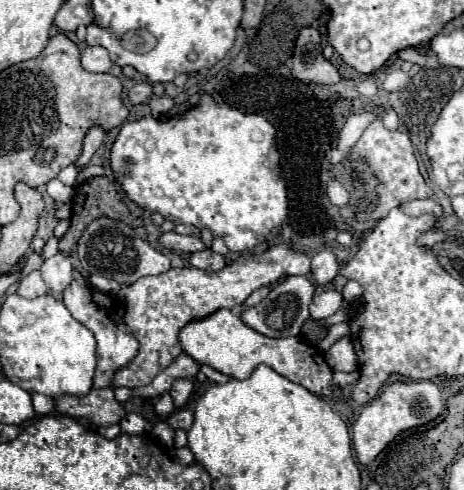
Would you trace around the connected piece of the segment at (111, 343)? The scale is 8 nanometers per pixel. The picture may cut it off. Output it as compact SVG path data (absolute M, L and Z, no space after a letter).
M73 280L63 292L63 304L77 322L81 322L93 332L97 340L97 370L93 378L93 388L115 388L113 386L115 372L127 368L139 352L139 342L125 324L125 306L117 298L103 294L95 286L81 284L77 280Z

